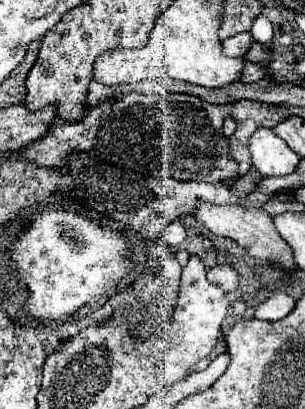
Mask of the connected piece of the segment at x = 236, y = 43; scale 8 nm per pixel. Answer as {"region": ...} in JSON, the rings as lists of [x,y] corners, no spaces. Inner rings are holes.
{"region":[[[249,31],[235,35],[231,43],[230,38],[222,42],[223,53],[230,58],[244,58],[250,46],[252,46],[252,34]]]}

